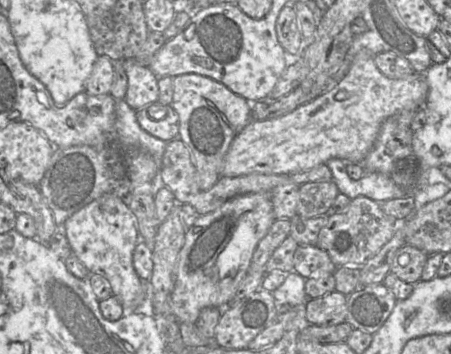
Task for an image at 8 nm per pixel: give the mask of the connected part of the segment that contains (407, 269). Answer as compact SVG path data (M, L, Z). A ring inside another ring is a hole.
M404 245L395 254L391 273L395 274L400 280L415 285L421 279L428 257L421 250Z

